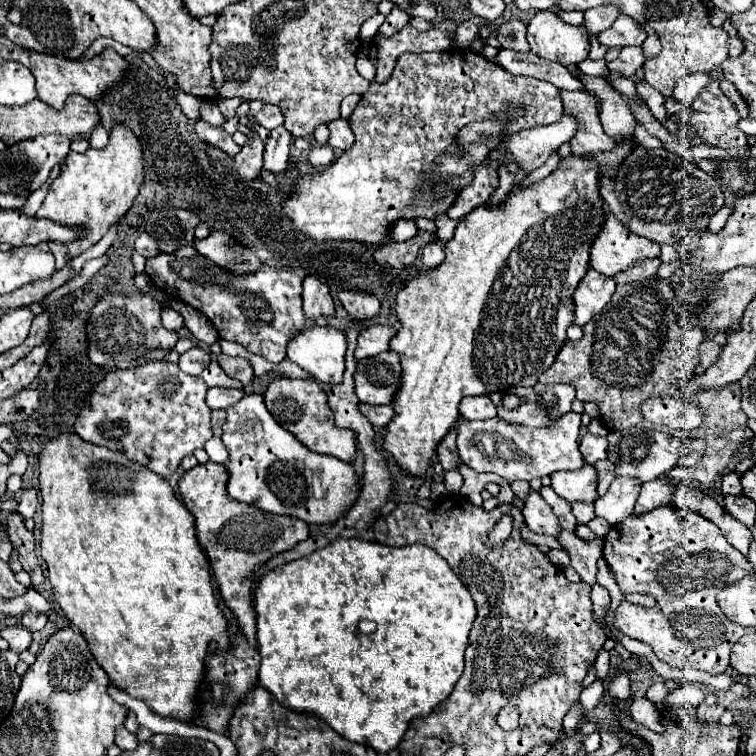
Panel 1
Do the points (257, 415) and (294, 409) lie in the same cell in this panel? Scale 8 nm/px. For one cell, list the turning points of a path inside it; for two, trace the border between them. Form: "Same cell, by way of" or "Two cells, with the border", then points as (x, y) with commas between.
Two cells, with the border (262, 394), (266, 409), (272, 414), (272, 417), (286, 431), (290, 431), (310, 451), (331, 455), (346, 463), (351, 463)

